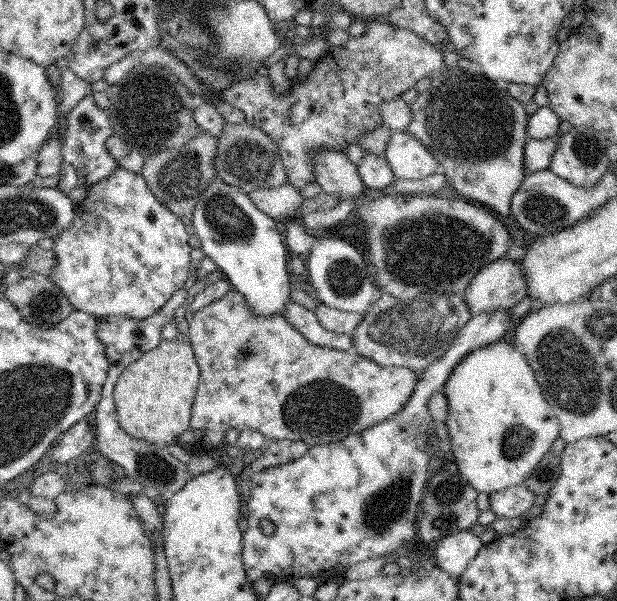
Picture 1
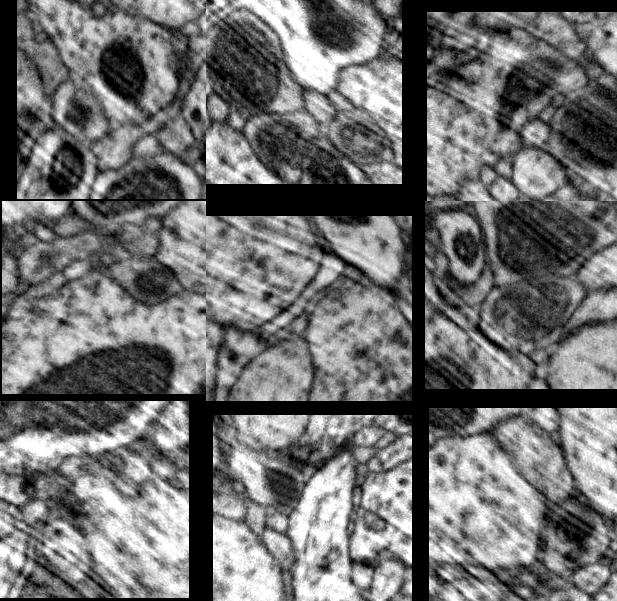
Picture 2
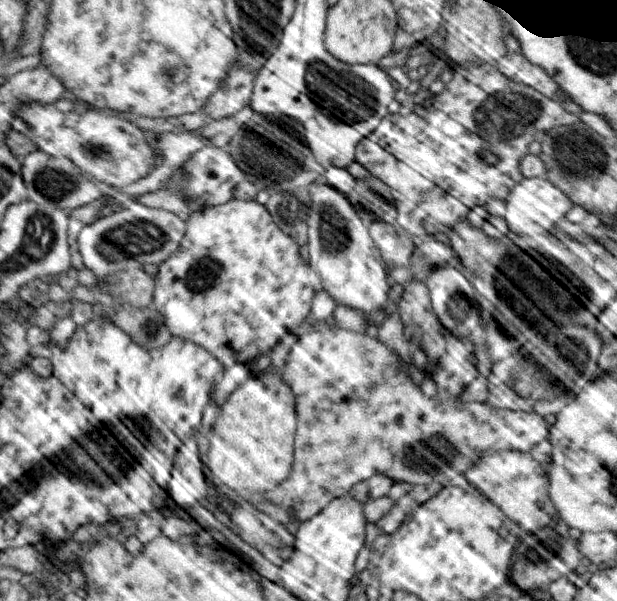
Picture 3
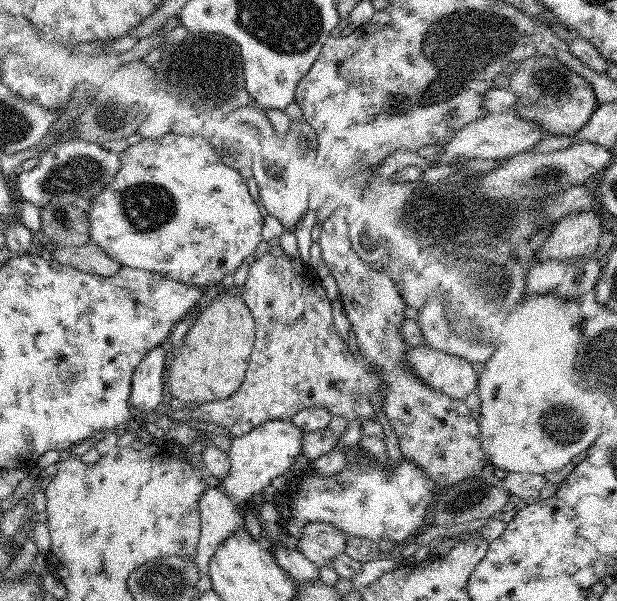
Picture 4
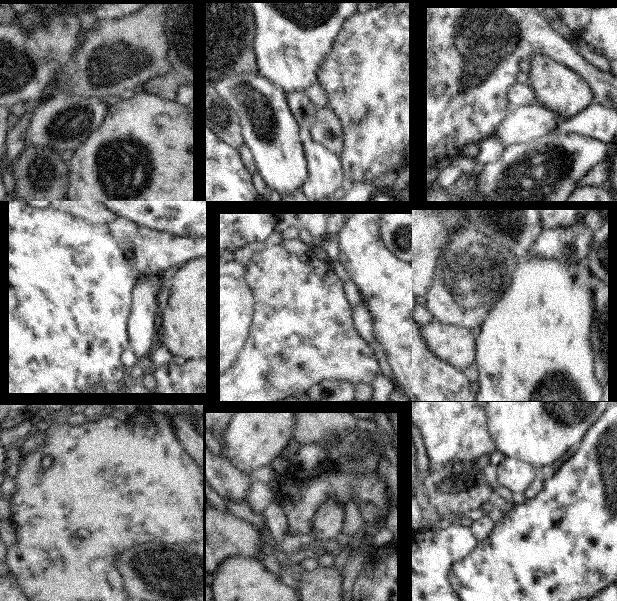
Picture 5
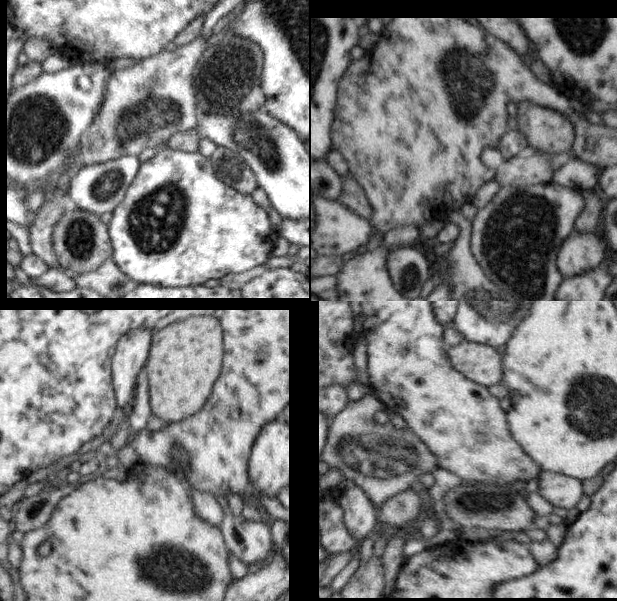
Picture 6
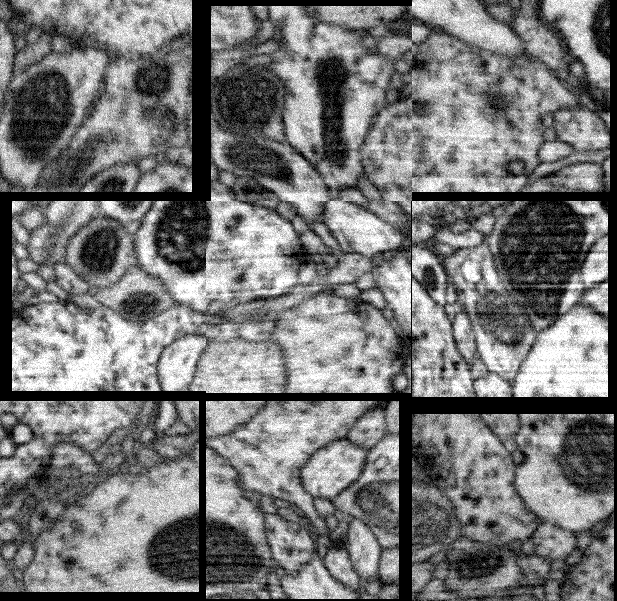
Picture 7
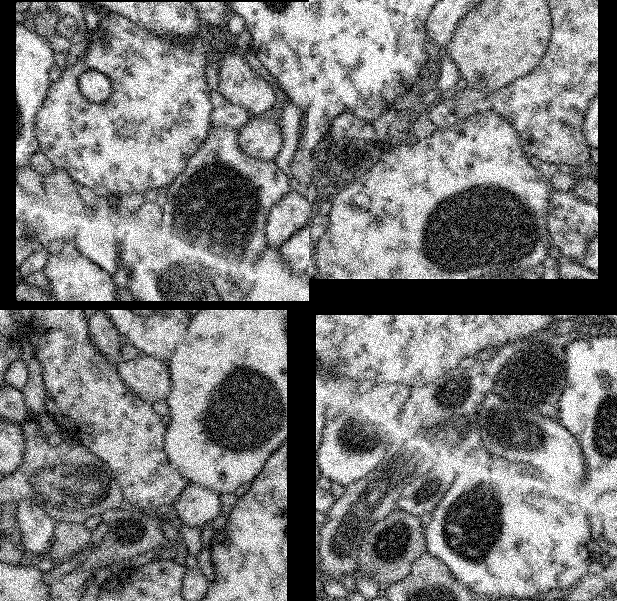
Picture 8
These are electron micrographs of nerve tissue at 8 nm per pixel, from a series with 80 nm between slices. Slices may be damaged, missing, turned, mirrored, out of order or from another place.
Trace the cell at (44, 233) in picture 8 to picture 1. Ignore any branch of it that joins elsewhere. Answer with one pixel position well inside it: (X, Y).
(284, 205)

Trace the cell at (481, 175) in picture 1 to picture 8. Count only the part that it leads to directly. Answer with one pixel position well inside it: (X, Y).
(237, 83)

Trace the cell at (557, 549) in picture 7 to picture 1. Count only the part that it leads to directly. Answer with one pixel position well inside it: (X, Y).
(513, 502)

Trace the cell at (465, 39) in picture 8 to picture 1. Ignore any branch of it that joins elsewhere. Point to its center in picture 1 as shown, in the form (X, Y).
(155, 397)

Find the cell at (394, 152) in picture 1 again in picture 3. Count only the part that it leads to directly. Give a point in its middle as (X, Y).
(536, 203)

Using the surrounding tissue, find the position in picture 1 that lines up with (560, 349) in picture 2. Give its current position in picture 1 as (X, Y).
(455, 360)

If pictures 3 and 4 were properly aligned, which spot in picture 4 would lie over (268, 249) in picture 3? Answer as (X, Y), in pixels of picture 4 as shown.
(217, 182)

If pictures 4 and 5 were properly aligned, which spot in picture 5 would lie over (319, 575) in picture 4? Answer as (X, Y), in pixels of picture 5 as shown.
(317, 566)

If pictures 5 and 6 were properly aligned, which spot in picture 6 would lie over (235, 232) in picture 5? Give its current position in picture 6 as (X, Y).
(228, 265)

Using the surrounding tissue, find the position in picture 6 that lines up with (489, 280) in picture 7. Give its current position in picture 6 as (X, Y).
(466, 275)

